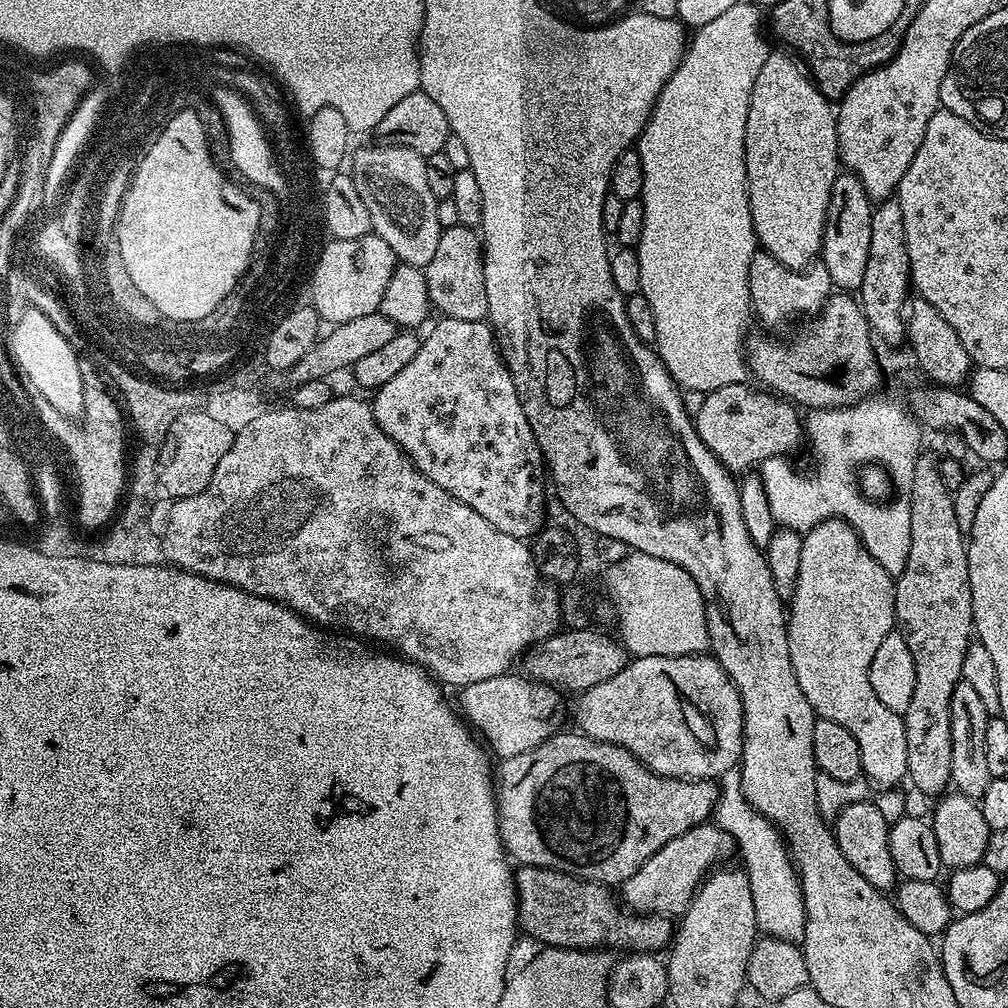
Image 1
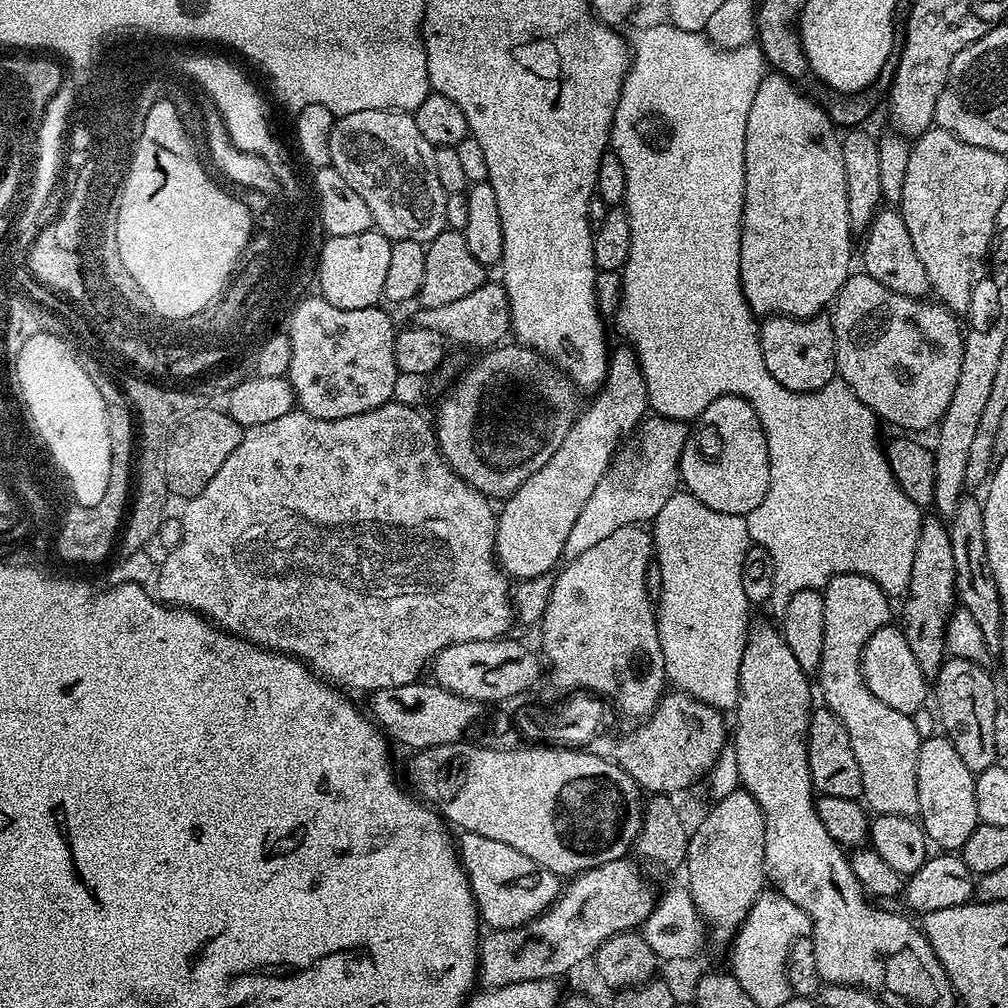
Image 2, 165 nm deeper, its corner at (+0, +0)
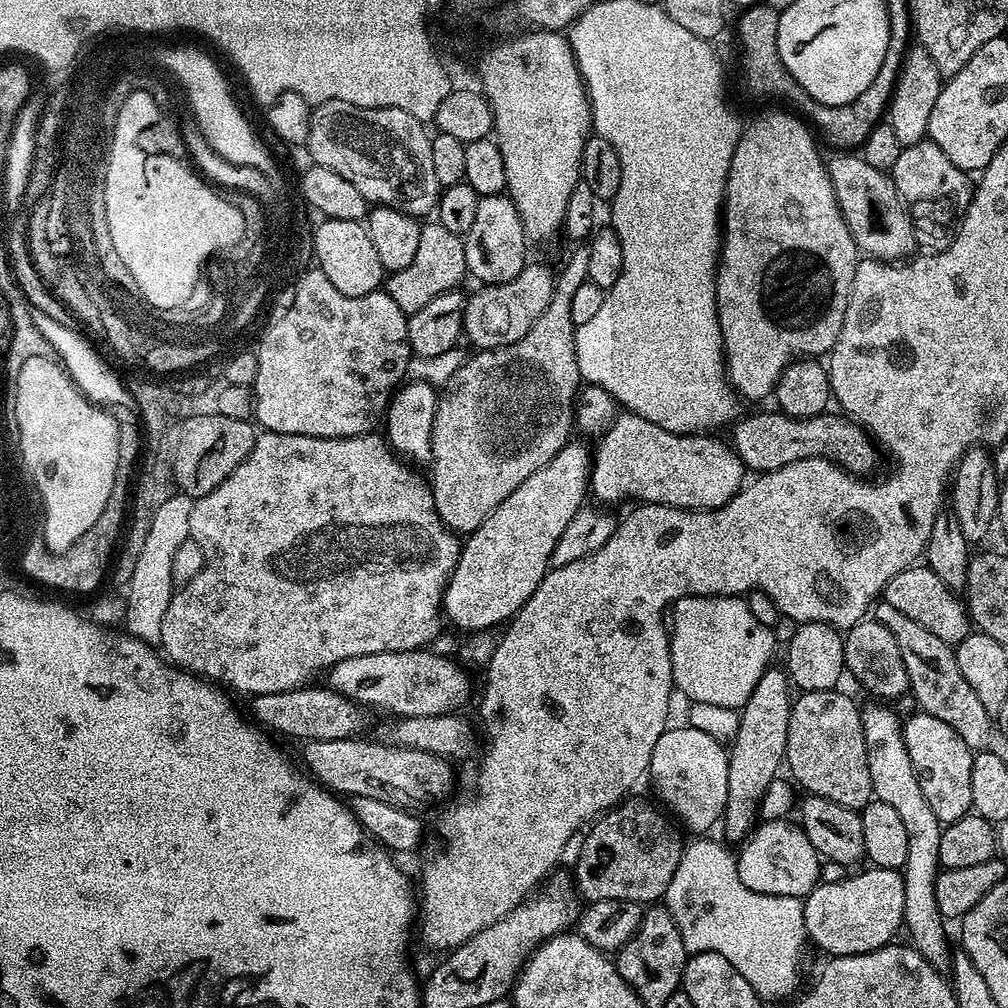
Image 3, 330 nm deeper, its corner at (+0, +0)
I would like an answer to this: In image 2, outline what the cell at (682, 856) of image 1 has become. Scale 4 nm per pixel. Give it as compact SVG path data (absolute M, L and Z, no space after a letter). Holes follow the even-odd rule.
M625 858L580 872L561 887L556 901L542 915L517 928L489 931L478 944L479 983L491 990L530 980L556 980L566 975L571 968L578 967L583 960L591 961L602 942L606 942L614 934L639 929L644 920L650 918L658 899L658 892L648 885L648 880L640 873L639 867L641 865L635 859Z

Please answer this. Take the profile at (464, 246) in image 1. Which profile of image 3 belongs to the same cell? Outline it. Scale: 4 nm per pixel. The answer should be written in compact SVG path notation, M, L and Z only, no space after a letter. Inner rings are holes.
M438 222L425 223L420 229L418 238L418 251L414 254L410 266L403 270L391 273L386 280L386 291L394 302L405 314L411 314L422 310L426 302L438 298L438 294L459 289L460 279L465 279L468 267L466 266L466 254L464 253L464 241L458 234L450 234L446 226Z

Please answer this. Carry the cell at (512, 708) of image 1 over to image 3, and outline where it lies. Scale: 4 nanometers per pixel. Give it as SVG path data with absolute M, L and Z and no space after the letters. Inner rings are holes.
M305 686L286 690L278 694L262 694L251 697L251 719L269 733L281 732L293 736L299 742L309 740L351 740L359 737L364 728L365 709L350 698L333 691L327 686Z

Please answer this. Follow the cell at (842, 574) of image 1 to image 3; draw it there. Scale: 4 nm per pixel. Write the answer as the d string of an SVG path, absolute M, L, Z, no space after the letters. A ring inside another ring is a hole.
M880 702L872 703L876 704L865 703L860 709L862 734L866 738L866 758L870 762L872 794L902 817L902 822L906 825L906 838L910 842L910 850L902 869L906 886L904 928L908 932L907 939L911 947L917 948L922 958L926 958L935 968L944 970L950 964L950 947L948 948L948 936L944 933L946 921L934 899L934 882L942 870L938 858L938 842L942 842L944 829L938 814L934 814L930 802L926 802L926 794L922 794L920 779L916 776L910 754L906 750L901 717L896 717L896 712L892 709L895 707Z

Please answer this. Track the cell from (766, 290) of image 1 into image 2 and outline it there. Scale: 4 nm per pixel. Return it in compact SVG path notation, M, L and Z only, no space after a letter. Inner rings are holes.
M828 314L812 316L809 320L796 320L793 316L770 316L759 325L762 358L766 358L766 370L786 390L813 392L826 382L837 379L836 343L832 329L832 317Z

